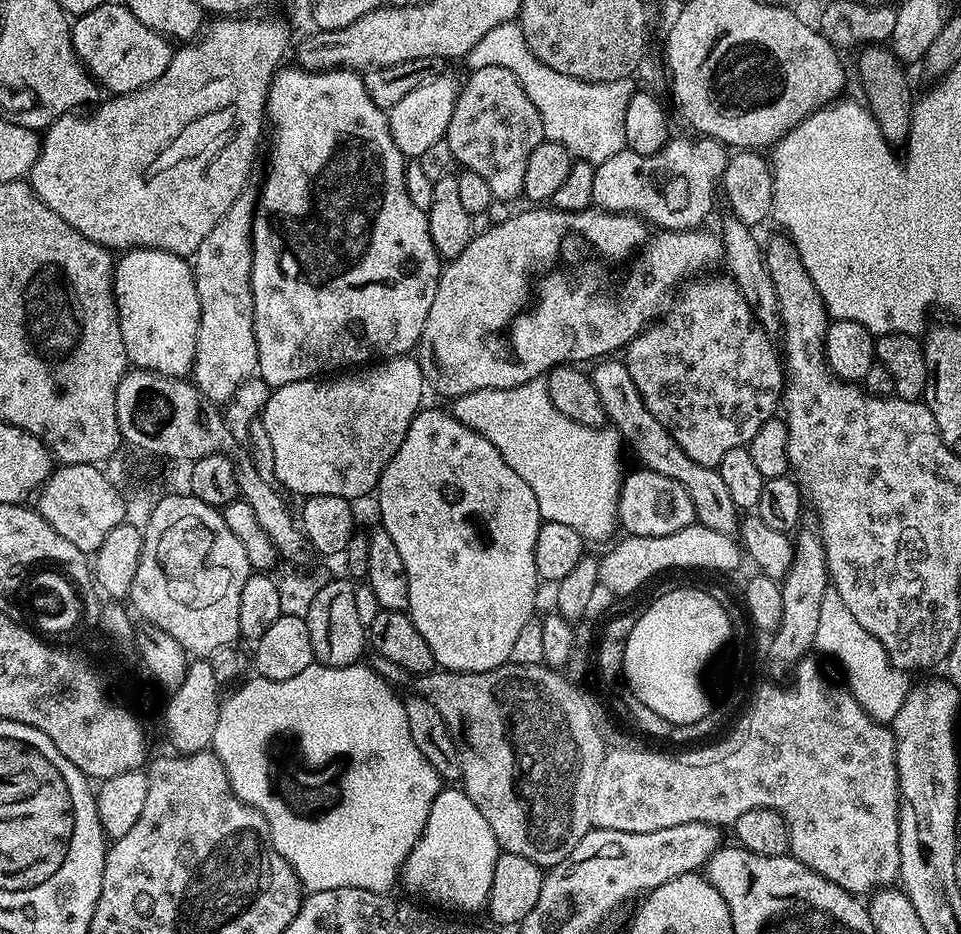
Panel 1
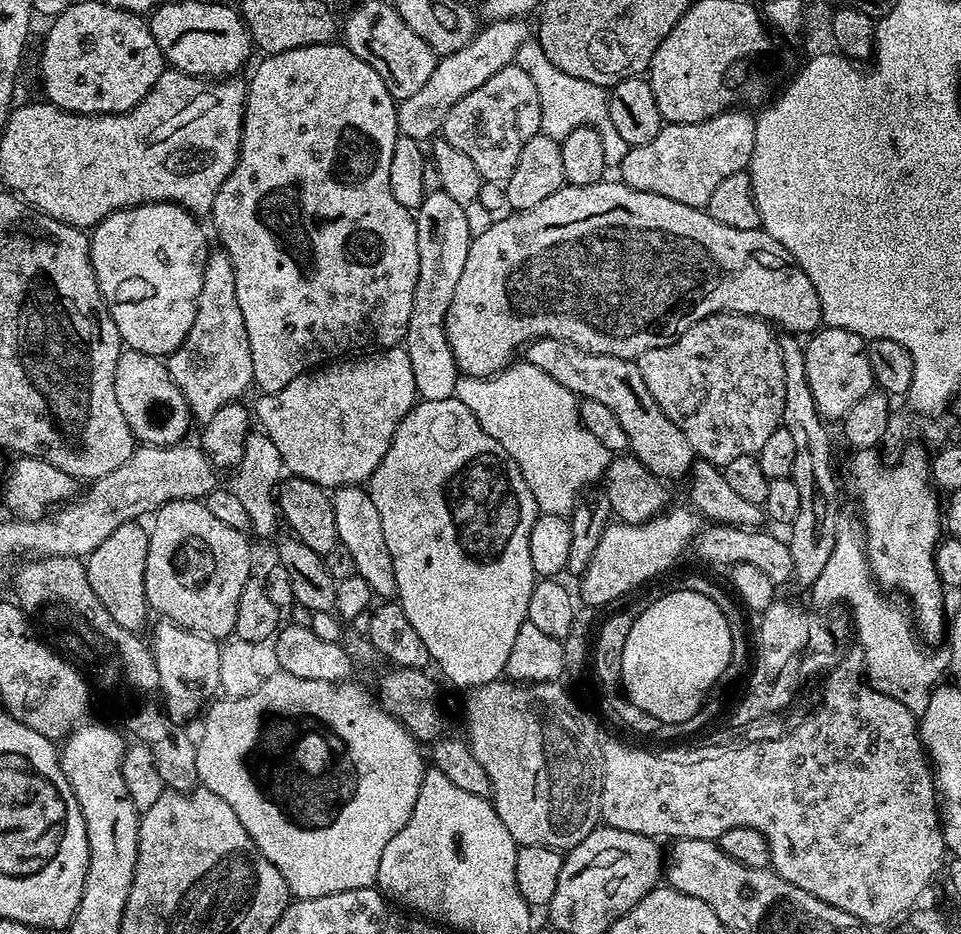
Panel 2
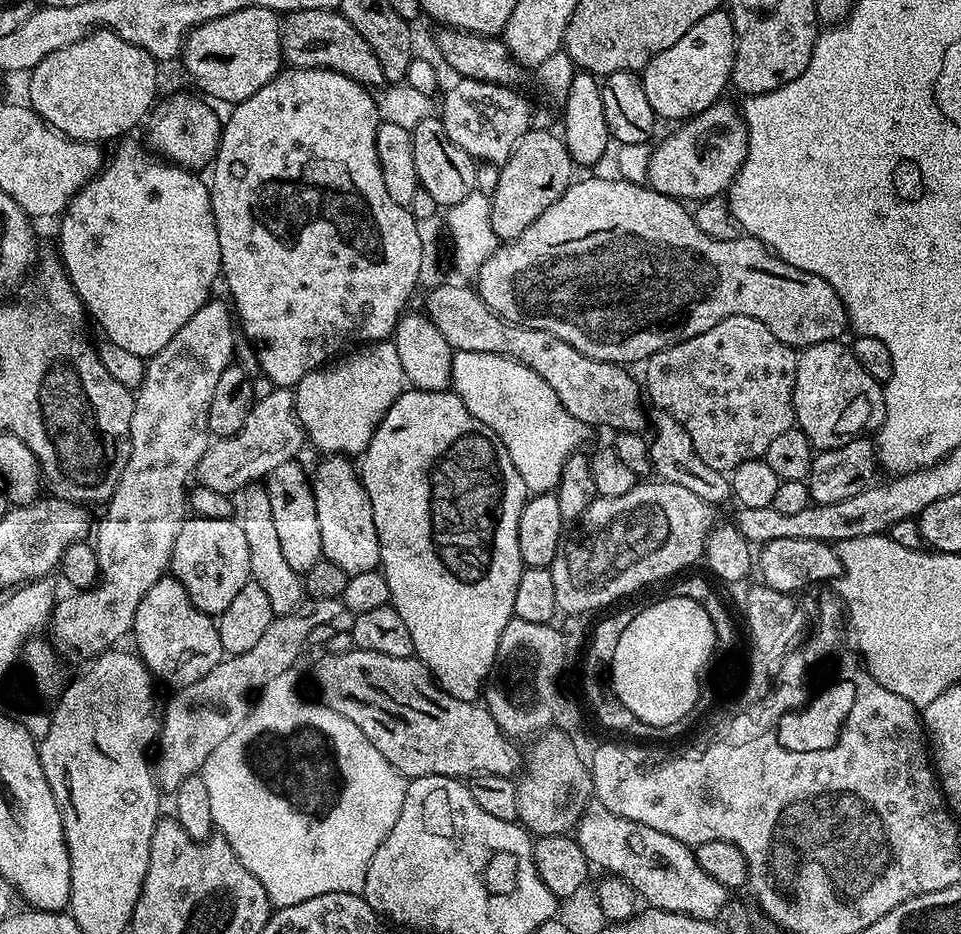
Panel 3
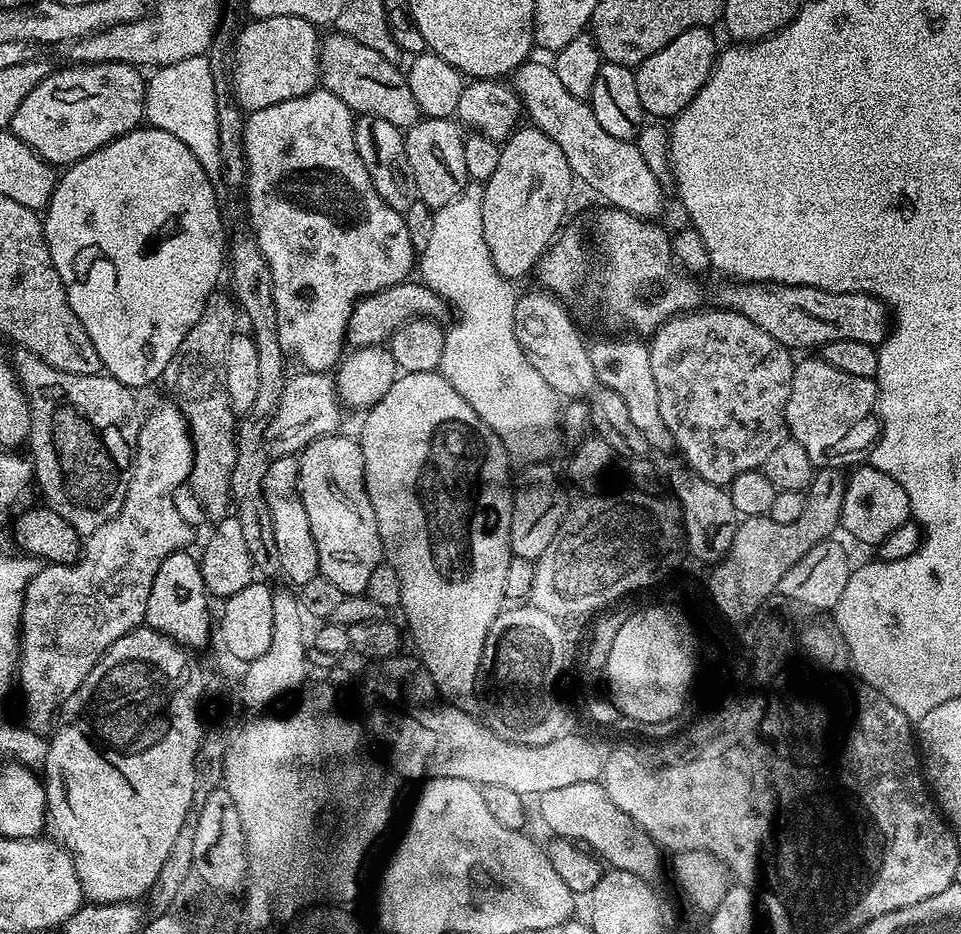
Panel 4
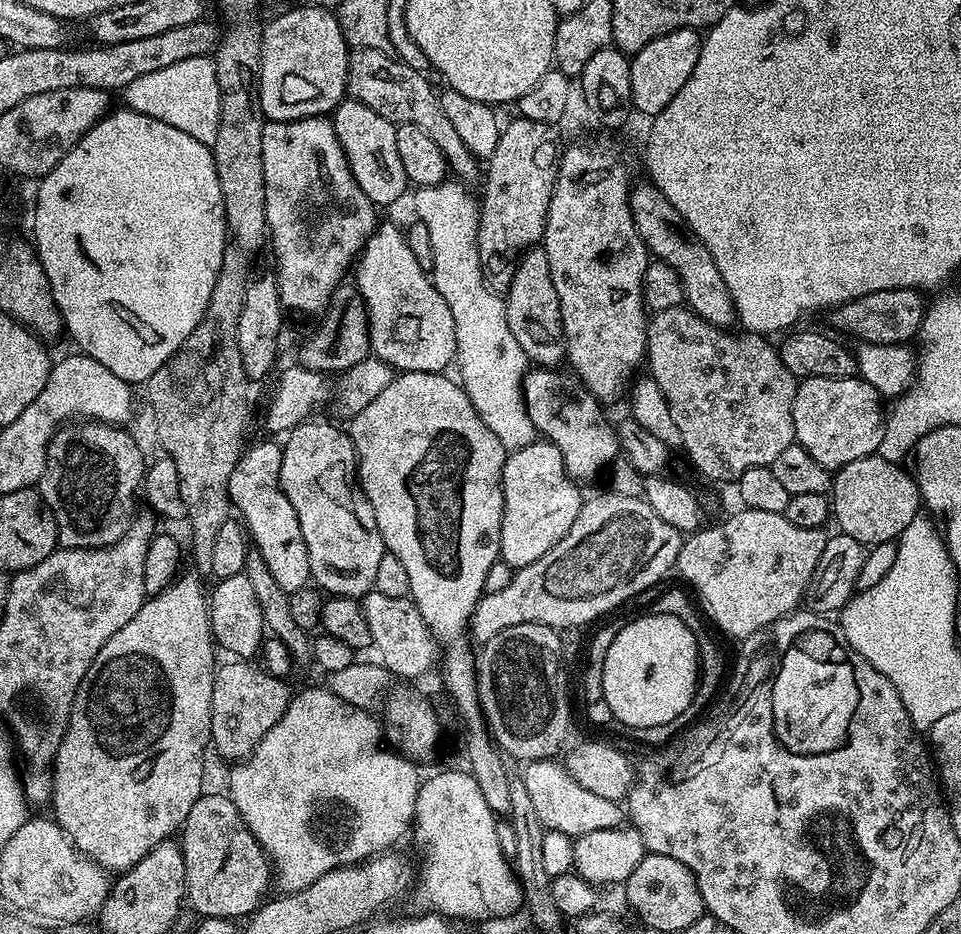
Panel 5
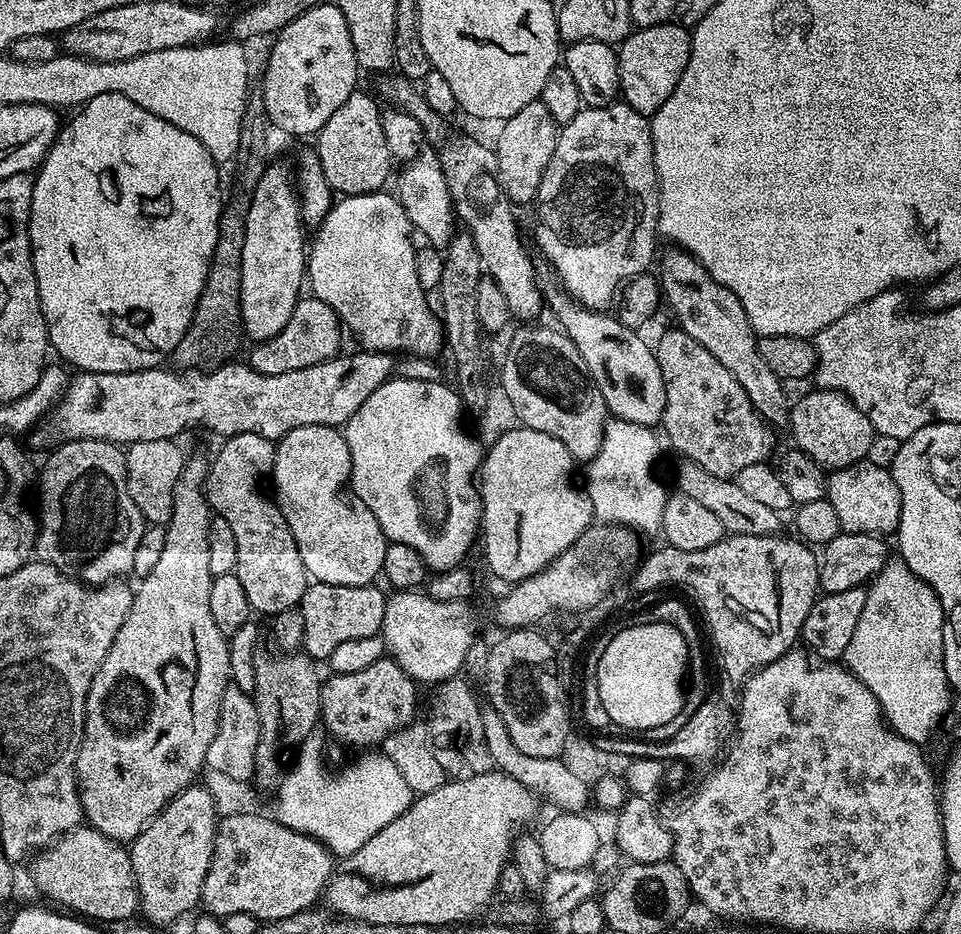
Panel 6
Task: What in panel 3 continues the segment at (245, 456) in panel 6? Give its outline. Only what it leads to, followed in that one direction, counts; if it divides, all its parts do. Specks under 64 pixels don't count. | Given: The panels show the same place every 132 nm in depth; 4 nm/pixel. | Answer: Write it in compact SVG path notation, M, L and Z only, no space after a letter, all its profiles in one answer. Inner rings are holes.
M295 459L282 463L266 477L266 487L270 494L270 511L274 514L274 526L278 542L282 545L282 555L290 570L306 573L314 562L322 559L322 526L318 526L318 506L314 506L312 481L309 473L304 473L302 465Z

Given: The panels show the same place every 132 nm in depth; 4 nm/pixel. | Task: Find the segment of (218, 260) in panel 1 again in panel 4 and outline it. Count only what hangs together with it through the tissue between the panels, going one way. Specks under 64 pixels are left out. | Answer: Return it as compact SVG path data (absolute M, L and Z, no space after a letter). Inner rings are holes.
M167 403L158 405L149 416L147 413L143 417L140 433L136 439L136 454L132 457L132 472L128 475L128 485L124 488L124 501L122 501L120 507L109 515L108 520L98 526L98 530L94 530L90 535L83 537L80 554L73 563L48 564L41 567L40 573L28 583L24 591L22 618L20 619L20 646L18 649L18 688L20 684L20 700L24 703L25 718L23 717L23 719L26 721L27 727L37 734L43 733L45 731L43 728L46 727L45 729L47 729L53 723L54 713L64 703L64 699L70 694L74 694L74 690L78 690L78 686L86 678L86 674L90 674L90 670L98 662L100 655L114 642L118 642L118 638L122 638L122 634L126 634L144 624L146 598L150 596L150 586L158 566L170 554L187 549L189 547L188 543L192 540L193 525L182 522L182 517L178 515L178 510L174 510L174 500L172 498L174 490L178 490L178 486L187 484L188 476L192 473L192 436L188 433L188 420L184 413L180 411L175 403Z

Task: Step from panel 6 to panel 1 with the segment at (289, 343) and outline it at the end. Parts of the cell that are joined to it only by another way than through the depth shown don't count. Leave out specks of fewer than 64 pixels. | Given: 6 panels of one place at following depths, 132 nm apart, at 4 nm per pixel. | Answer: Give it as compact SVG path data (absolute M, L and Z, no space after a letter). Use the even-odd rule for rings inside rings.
M604 358L593 363L590 375L594 382L594 390L598 390L598 398L602 398L604 415L611 427L620 434L625 445L632 447L634 455L640 459L643 467L654 470L666 478L674 478L690 494L690 502L694 502L696 520L702 526L710 526L719 532L735 533L738 528L738 509L734 498L730 498L728 487L722 482L722 474L716 468L707 468L694 462L686 455L686 450L670 438L670 434L660 425L658 418L646 410L646 402L634 386L634 378L630 378L630 370L623 359Z

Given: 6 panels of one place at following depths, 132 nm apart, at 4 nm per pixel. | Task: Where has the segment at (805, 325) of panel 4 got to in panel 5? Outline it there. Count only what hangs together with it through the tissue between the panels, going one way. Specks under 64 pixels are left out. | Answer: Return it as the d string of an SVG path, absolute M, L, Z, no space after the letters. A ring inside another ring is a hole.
M895 288L889 292L866 294L831 309L832 324L837 328L837 333L857 336L857 341L866 344L908 344L917 339L924 321L924 296L925 293L918 288Z

